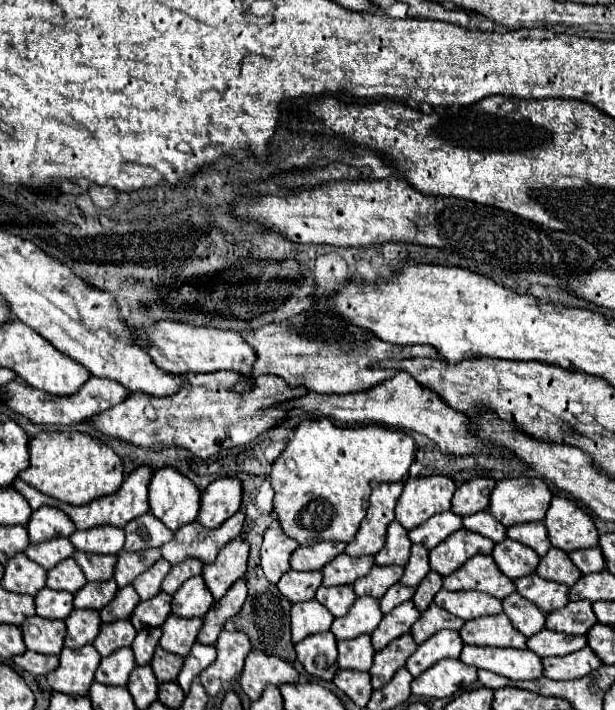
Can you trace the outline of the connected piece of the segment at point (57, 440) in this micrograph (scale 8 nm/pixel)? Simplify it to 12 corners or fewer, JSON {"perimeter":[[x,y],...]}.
{"perimeter":[[84,432],[30,438],[18,476],[66,504],[124,480],[118,454]]}

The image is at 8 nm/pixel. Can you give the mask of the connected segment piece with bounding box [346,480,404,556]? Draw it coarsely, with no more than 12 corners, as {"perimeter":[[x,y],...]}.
{"perimeter":[[384,482],[370,494],[362,526],[346,546],[350,556],[374,556],[404,482]]}

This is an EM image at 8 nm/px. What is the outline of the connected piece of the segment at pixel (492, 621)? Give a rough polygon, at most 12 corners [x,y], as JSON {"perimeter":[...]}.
{"perimeter":[[506,614],[468,620],[464,644],[526,648]]}

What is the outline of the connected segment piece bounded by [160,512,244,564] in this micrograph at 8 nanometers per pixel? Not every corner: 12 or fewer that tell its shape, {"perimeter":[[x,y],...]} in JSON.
{"perimeter":[[244,512],[218,528],[190,522],[160,550],[170,564],[214,562],[240,536]]}

